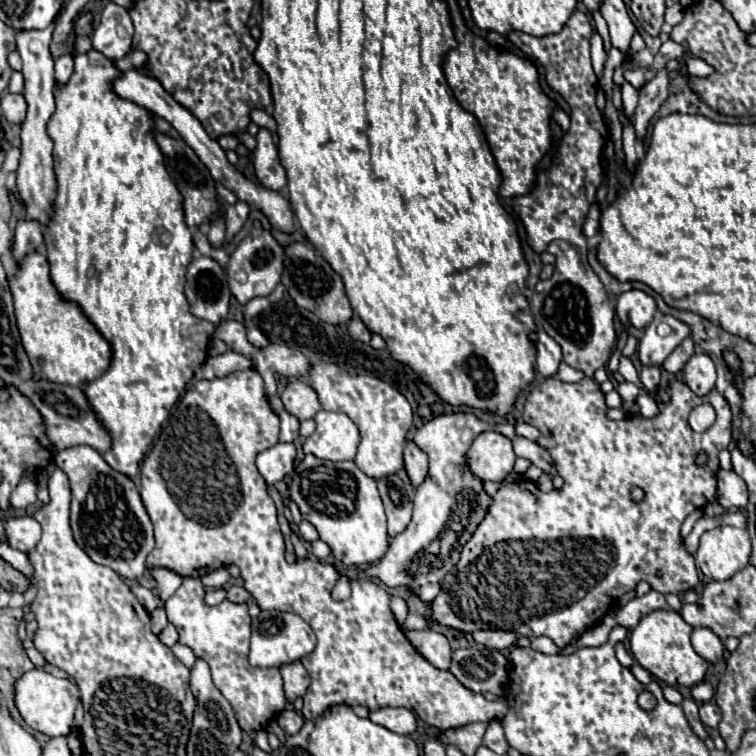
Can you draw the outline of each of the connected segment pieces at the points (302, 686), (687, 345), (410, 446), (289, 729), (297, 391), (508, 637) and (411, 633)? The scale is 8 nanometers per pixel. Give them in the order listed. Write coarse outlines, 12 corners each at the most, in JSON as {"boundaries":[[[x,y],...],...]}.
{"boundaries":[[[298,660],[280,666],[284,694],[304,696],[310,676]],[[690,338],[678,344],[664,370],[678,374],[696,352]],[[414,442],[404,448],[404,468],[414,488],[428,478],[428,458]],[[286,708],[276,722],[286,734],[296,734],[304,718]],[[302,380],[288,382],[280,398],[300,422],[320,410],[316,394]],[[474,632],[474,642],[484,648],[510,650],[514,632]],[[406,630],[428,662],[448,670],[452,650],[444,634]]]}

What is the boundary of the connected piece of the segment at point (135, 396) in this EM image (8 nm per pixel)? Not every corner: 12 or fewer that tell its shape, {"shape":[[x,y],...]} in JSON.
{"shape":[[90,50],[48,122],[50,278],[134,478],[214,324],[150,112]]}

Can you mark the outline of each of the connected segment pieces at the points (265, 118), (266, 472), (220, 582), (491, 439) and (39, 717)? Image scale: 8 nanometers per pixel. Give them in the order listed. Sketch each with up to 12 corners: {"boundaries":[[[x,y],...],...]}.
{"boundaries":[[[258,110],[250,112],[254,124],[276,130],[276,122],[268,112]],[[278,442],[258,454],[266,484],[294,472],[296,446]],[[228,568],[202,576],[206,590],[224,588],[230,582]],[[482,432],[466,452],[480,482],[502,482],[514,466],[512,442]],[[40,668],[14,684],[32,730],[70,734],[80,692]]]}

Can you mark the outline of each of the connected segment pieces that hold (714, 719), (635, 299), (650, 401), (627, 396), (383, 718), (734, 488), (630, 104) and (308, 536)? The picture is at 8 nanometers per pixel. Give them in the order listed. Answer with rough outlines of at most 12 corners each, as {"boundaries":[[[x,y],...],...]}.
{"boundaries":[[[714,702],[700,704],[700,720],[704,726],[716,728],[720,708]],[[640,290],[616,304],[622,326],[642,330],[656,316],[656,302]],[[640,394],[638,402],[644,418],[658,416],[658,404],[652,396]],[[624,382],[617,387],[624,404],[634,404],[640,389],[635,384]],[[378,708],[370,720],[406,736],[418,728],[408,708]],[[720,468],[715,501],[722,508],[748,504],[746,484]],[[630,82],[622,84],[622,106],[626,116],[634,114],[638,90]],[[306,520],[298,524],[298,532],[306,542],[318,538],[316,528]]]}

